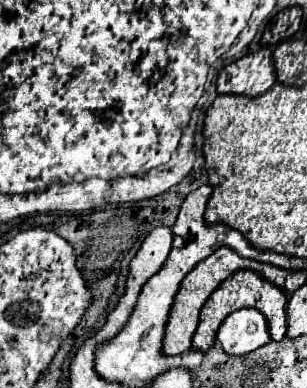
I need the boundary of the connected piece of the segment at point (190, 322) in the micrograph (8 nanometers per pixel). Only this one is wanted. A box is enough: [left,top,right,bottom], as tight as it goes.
[165,246,279,354]

